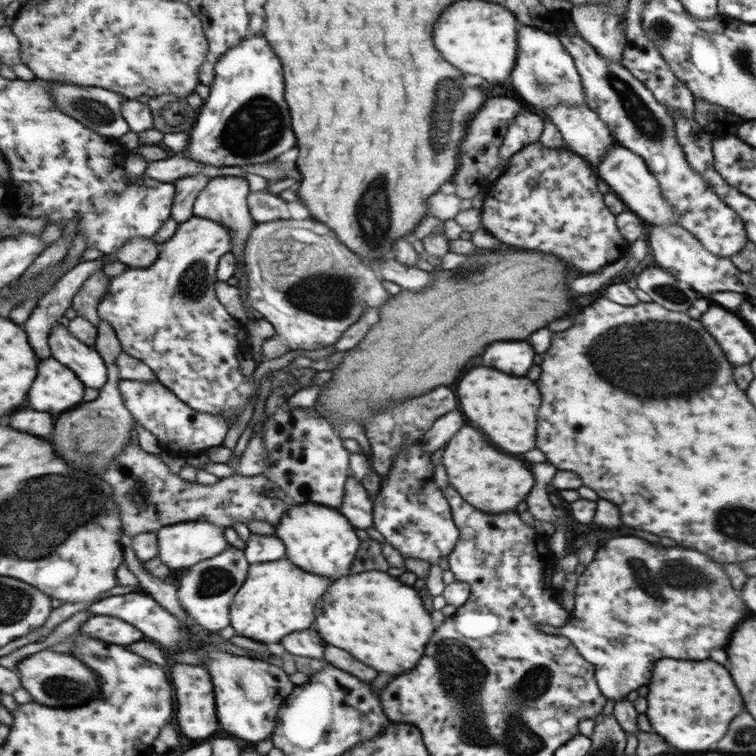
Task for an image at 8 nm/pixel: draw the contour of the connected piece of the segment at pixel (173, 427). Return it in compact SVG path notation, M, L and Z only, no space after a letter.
M121 379L119 389L136 422L150 431L163 449L185 456L200 455L208 454L216 446L227 444L227 432L231 432L231 424L227 418L191 408L191 405L181 401L163 383Z

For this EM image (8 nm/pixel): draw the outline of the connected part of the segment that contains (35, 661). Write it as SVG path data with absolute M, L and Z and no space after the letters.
M42 650L26 657L19 664L21 682L23 688L31 692L31 697L38 703L55 708L77 708L90 703L91 700L99 698L103 692L103 682L97 678L95 670L83 664L79 657L71 655L71 652L55 652L53 650Z

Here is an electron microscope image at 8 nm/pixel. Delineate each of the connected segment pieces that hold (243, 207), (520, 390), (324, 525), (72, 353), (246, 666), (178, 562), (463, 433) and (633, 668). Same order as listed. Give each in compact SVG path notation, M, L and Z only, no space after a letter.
M234 171L229 176L211 177L205 190L199 192L197 202L195 202L195 215L203 217L204 219L217 220L221 224L225 224L227 228L231 228L231 238L233 238L234 247L233 254L238 257L238 264L236 278L241 280L241 288L249 291L249 277L247 277L246 269L246 248L247 240L253 232L253 228L257 226L256 220L250 211L248 205L248 198L251 192L251 184L238 171Z
M473 368L459 380L455 394L463 416L475 422L497 448L511 454L521 454L535 448L535 414L539 408L539 392L531 380L515 378L491 368Z
M296 504L287 512L287 518L283 518L283 524L279 524L277 536L285 542L287 556L295 564L299 564L299 568L303 568L305 572L315 572L319 576L339 578L349 574L351 560L359 546L353 525L349 526L345 518L339 510L321 504Z
M57 322L49 336L49 344L53 356L78 373L78 377L87 387L100 391L107 384L108 366L102 353L95 347L83 344L67 327Z
M213 642L200 643L197 649L201 650L202 658L207 658L205 666L211 670L211 677L215 680L221 728L253 744L272 738L278 727L279 710L296 688L293 680L279 666L255 658L233 656L213 648L211 644Z
M189 520L187 522L172 524L157 532L159 558L171 569L189 569L200 564L203 560L215 558L221 552L230 548L225 540L223 527L207 522L207 520Z
M463 426L443 448L441 464L447 472L449 486L453 486L463 500L471 500L471 506L491 514L513 510L531 490L533 476L523 462L509 458L493 450L479 432Z
M619 536L619 538L609 538L605 542L603 548L599 548L595 552L595 558L584 566L585 570L581 572L581 575L577 577L576 585L574 588L574 605L571 610L571 620L567 620L567 624L563 625L563 628L559 627L561 636L567 636L567 638L573 642L575 648L578 648L578 652L591 664L595 664L594 678L599 680L599 688L603 688L603 696L607 696L607 700L613 700L613 702L619 702L619 700L626 700L627 694L637 690L639 686L645 686L649 684L649 678L651 678L651 668L653 664L659 660L659 658L677 658L677 660L705 660L709 658L709 652L715 648L723 648L727 642L729 642L729 636L733 632L733 628L745 620L745 616L749 614L743 600L735 594L735 590L731 588L729 584L729 578L725 576L725 572L721 570L721 566L717 562L711 562L709 556L697 552L697 550L687 550L687 548L665 548L665 546L659 546L659 544L651 544L651 542L645 542L641 538L633 538L633 536Z

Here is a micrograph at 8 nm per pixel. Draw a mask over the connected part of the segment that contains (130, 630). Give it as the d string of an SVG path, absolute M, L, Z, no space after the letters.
M93 616L83 626L81 632L87 636L95 636L99 640L107 640L109 644L133 644L143 638L143 632L137 630L133 624L123 622L121 618L113 616Z

